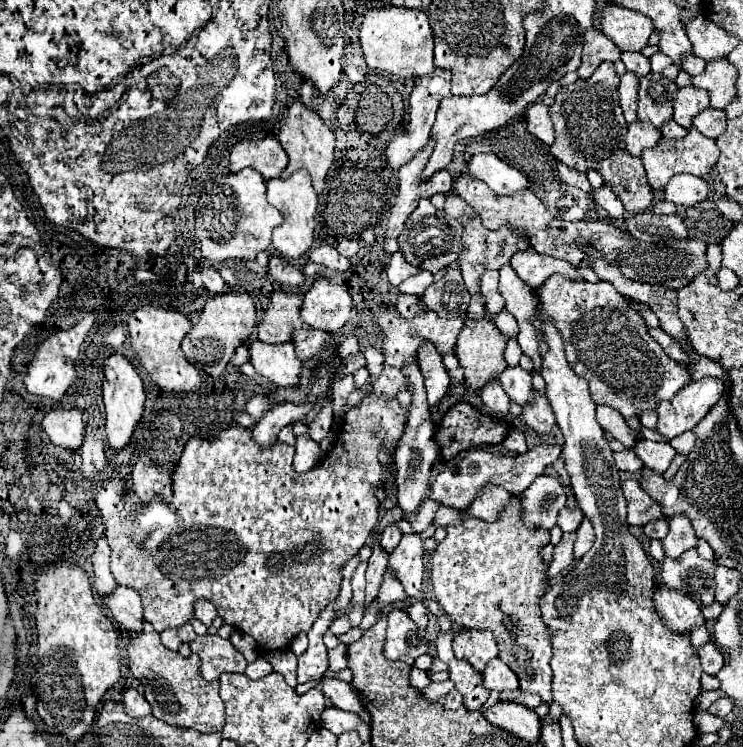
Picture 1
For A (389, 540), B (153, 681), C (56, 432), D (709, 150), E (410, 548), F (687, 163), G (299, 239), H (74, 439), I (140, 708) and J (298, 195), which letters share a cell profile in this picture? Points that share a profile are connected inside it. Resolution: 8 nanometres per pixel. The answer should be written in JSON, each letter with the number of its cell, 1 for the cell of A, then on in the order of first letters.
{"A":1,"B":2,"C":3,"D":4,"E":5,"F":4,"G":6,"H":3,"I":7,"J":6}

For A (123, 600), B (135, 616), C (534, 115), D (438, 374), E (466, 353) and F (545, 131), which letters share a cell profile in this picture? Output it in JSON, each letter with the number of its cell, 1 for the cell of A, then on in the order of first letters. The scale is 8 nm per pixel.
{"A":1,"B":1,"C":2,"D":3,"E":4,"F":2}

